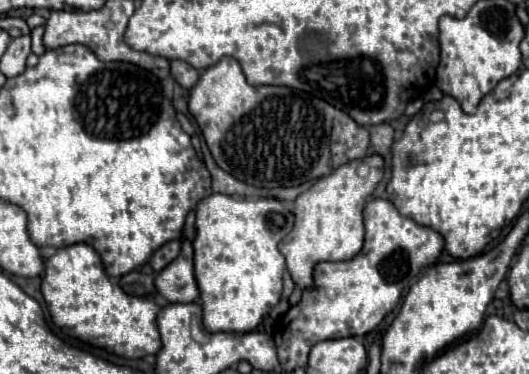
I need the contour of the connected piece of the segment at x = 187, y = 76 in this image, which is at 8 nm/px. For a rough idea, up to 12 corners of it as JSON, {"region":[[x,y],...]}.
{"region":[[171,60],[171,76],[183,88],[193,88],[199,72],[187,62]]}

